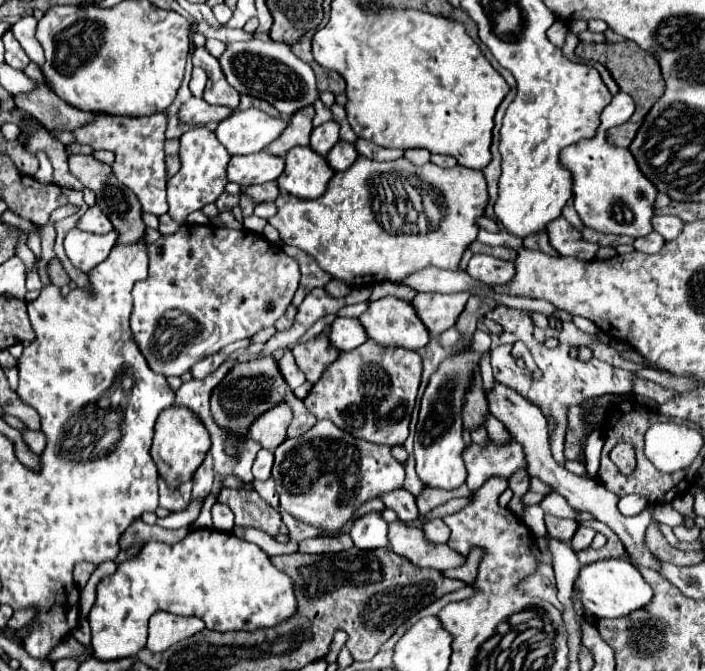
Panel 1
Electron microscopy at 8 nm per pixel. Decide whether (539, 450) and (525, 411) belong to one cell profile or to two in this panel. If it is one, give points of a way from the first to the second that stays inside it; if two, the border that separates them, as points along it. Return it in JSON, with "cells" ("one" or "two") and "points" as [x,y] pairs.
{"cells":"one","points":[[537,431]]}

